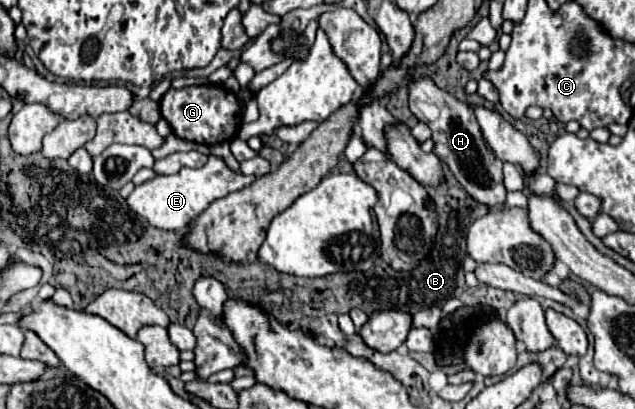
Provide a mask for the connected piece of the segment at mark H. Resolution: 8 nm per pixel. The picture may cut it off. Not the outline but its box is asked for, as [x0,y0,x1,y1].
[409,78,505,208]

